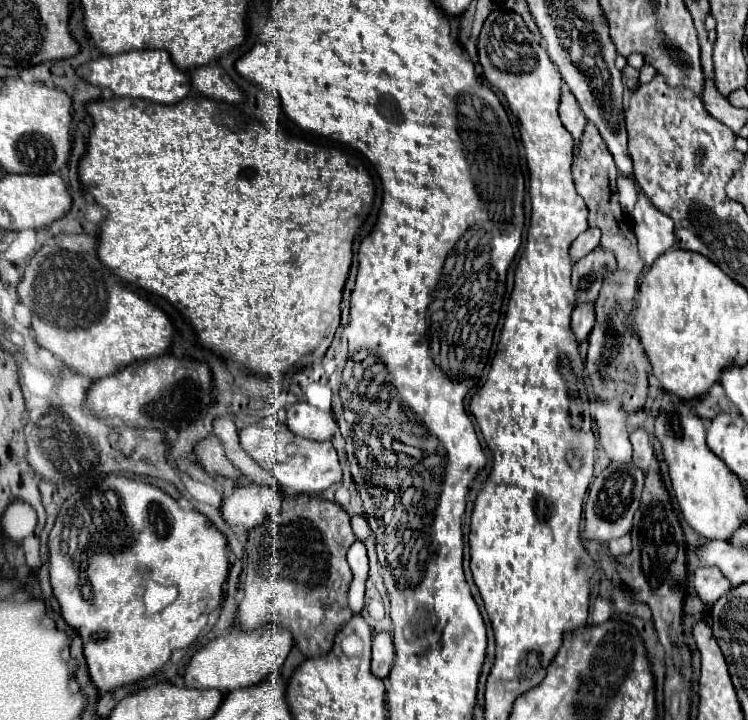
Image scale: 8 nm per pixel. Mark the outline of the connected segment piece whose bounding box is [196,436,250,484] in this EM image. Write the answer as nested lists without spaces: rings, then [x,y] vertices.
[[[208,436],[206,440],[202,440],[196,446],[196,456],[202,462],[202,466],[208,472],[212,472],[212,474],[220,474],[220,476],[228,476],[228,478],[238,478],[238,484],[248,484],[250,482],[226,458],[224,448],[222,448],[222,444],[220,444],[220,440],[216,436]]]

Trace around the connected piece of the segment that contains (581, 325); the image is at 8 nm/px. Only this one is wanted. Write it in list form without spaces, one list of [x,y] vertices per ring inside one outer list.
[[[594,304],[590,306],[574,306],[572,312],[572,332],[576,334],[576,340],[582,342],[588,338],[590,330],[594,326]]]

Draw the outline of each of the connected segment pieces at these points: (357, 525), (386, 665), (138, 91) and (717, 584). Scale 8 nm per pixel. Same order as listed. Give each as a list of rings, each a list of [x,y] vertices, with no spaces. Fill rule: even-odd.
[[[352,516],[352,530],[354,530],[354,534],[356,534],[356,538],[360,542],[364,542],[372,534],[372,530],[370,530],[370,526],[368,526],[364,516]]]
[[[380,632],[374,636],[374,642],[372,642],[372,674],[384,680],[390,674],[392,662],[394,662],[392,634]]]
[[[136,50],[136,52],[116,54],[116,56],[100,56],[96,60],[78,66],[76,72],[80,78],[84,78],[90,84],[110,88],[114,96],[144,98],[160,104],[176,104],[182,98],[186,98],[192,90],[190,74],[176,68],[166,50],[140,50],[140,52]]]
[[[704,566],[698,568],[694,574],[694,586],[698,596],[706,602],[706,604],[714,604],[722,594],[726,594],[726,590],[732,588],[732,584],[728,582],[728,578],[718,570],[718,566]]]

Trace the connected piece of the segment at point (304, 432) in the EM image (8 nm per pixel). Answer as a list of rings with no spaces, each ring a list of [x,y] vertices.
[[[308,402],[292,404],[288,408],[286,424],[294,434],[310,440],[330,440],[336,430],[334,416],[324,416],[324,410],[318,410]]]

